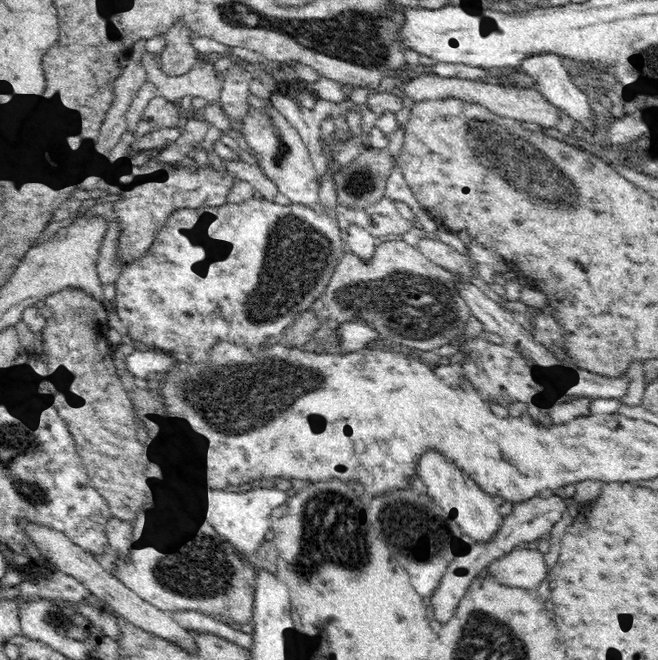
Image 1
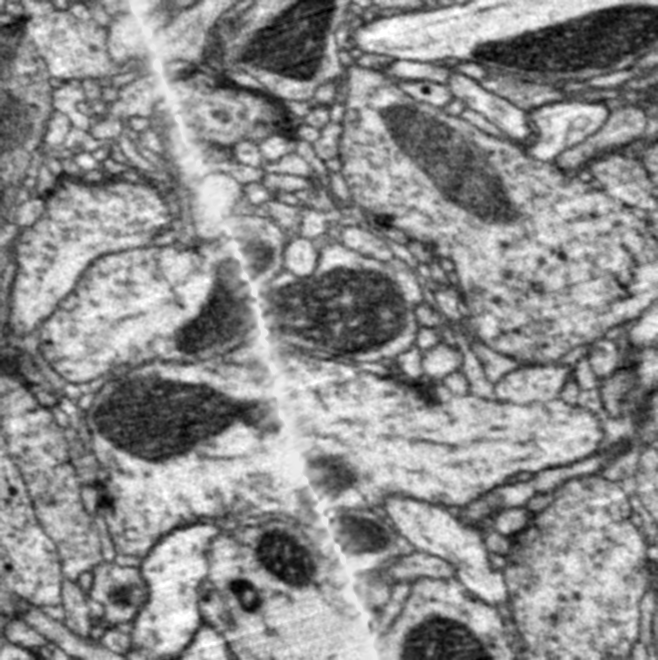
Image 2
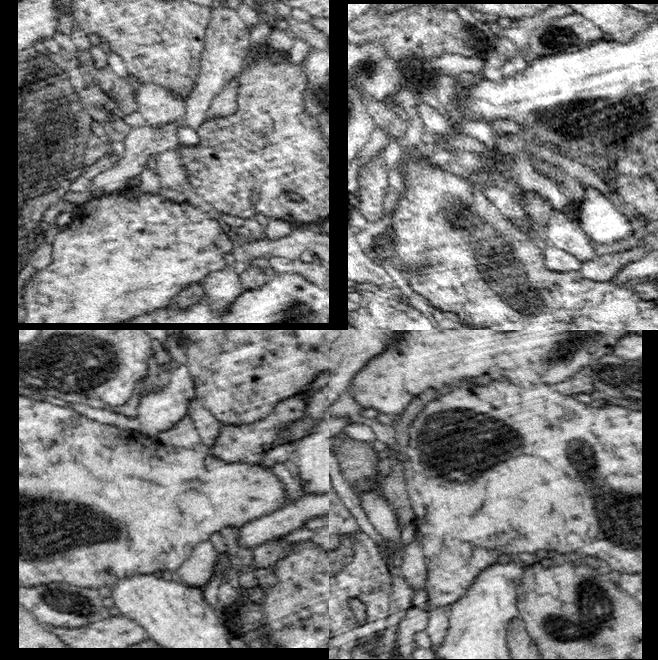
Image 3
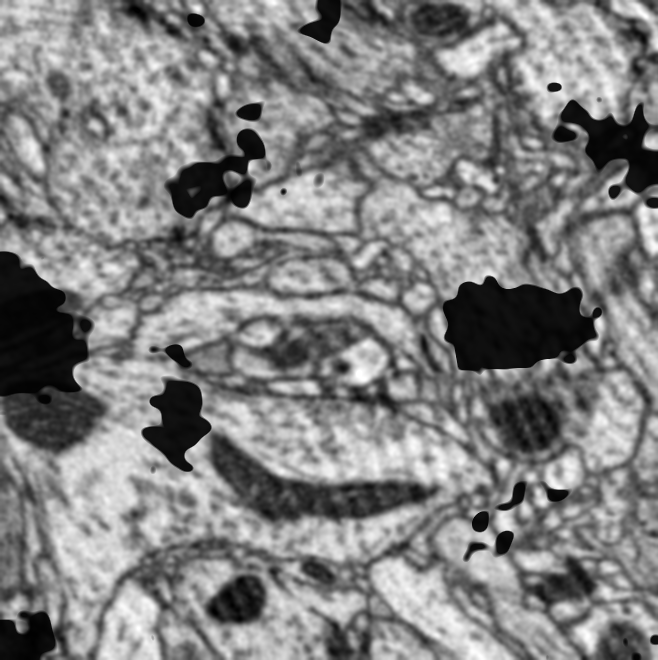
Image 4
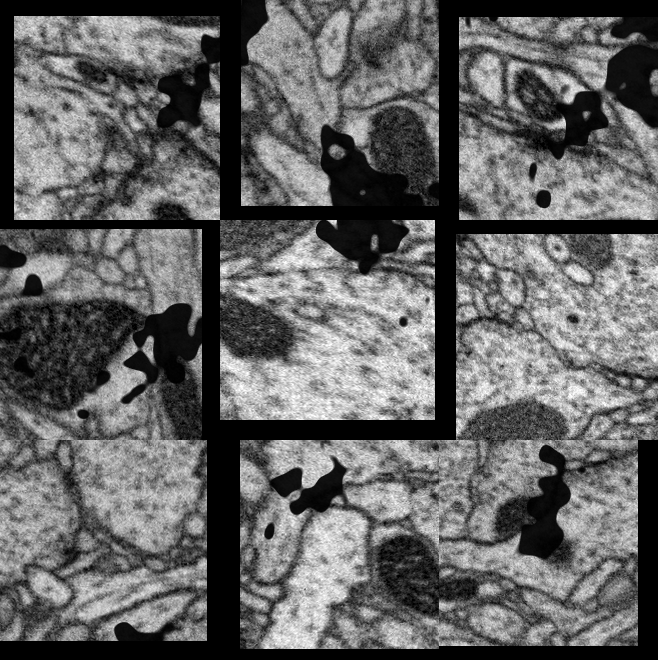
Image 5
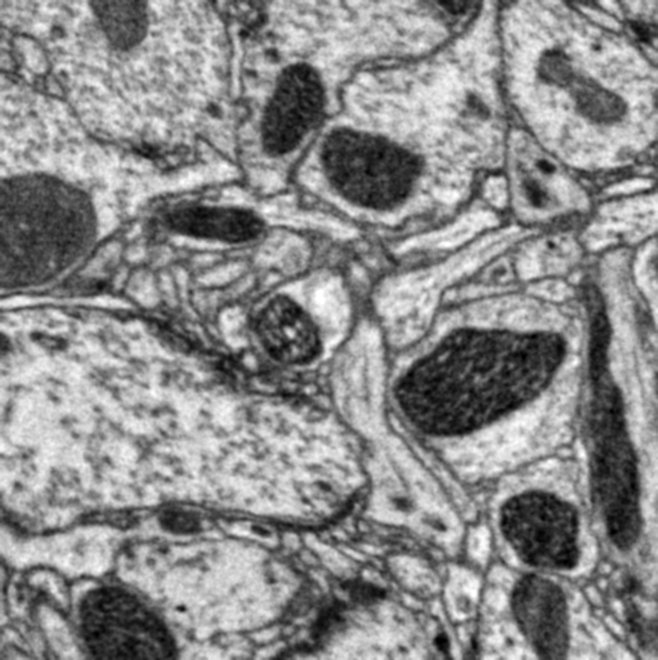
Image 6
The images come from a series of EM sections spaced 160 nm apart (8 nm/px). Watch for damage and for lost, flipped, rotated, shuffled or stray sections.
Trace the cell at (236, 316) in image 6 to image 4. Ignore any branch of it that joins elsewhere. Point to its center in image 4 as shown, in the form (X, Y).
(261, 334)

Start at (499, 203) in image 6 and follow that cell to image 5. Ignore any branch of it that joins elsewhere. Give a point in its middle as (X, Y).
(56, 589)

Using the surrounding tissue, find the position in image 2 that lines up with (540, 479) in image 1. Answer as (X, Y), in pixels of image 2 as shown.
(506, 490)

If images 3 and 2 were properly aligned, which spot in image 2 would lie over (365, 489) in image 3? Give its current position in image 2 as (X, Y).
(17, 446)

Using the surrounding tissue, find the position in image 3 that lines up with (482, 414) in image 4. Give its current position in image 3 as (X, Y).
(207, 417)

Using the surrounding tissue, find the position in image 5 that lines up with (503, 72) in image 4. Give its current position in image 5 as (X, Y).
(90, 474)

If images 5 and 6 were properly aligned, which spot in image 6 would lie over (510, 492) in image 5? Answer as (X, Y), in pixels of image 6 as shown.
(299, 114)

